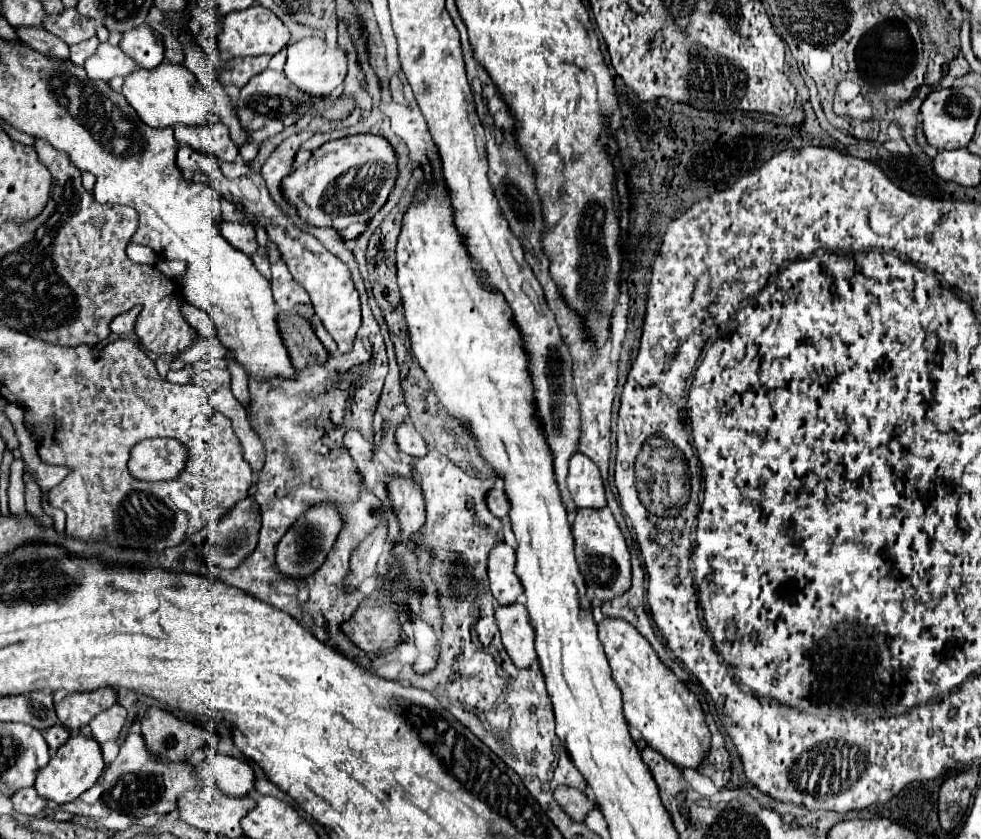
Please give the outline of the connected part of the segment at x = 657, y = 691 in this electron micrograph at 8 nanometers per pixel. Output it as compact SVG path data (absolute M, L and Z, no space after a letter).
M603 619L599 623L599 639L609 659L611 677L623 693L623 709L629 727L639 729L647 745L665 759L695 769L705 757L711 739L697 697L659 661L649 641L635 627L629 627L625 619Z

